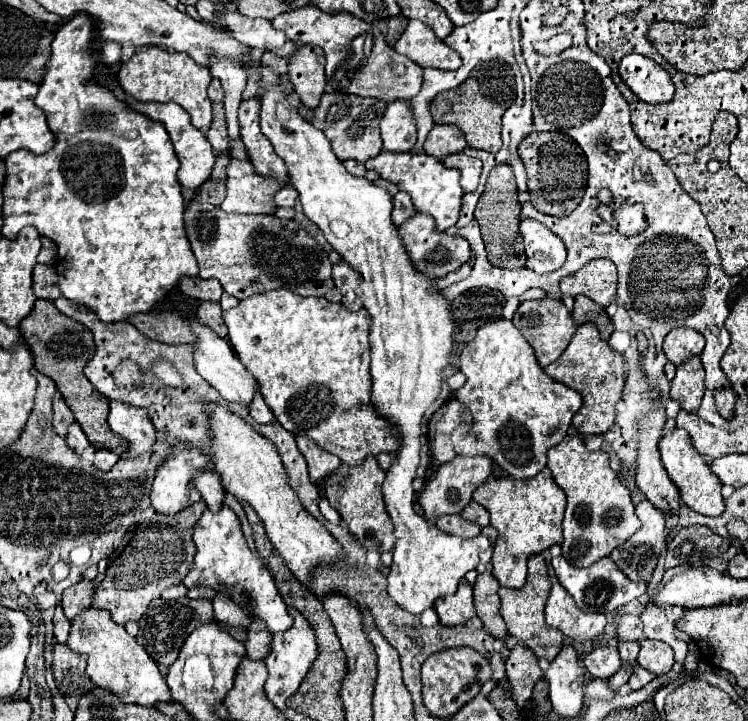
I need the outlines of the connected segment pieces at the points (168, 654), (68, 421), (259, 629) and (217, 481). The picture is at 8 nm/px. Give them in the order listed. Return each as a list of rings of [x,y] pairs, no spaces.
[[[157,598],[149,604],[145,616],[141,616],[139,620],[139,634],[137,634],[137,642],[147,650],[147,654],[159,664],[159,666],[171,666],[177,656],[179,650],[183,646],[183,642],[187,640],[187,636],[201,624],[207,624],[213,620],[213,606],[209,600],[189,600],[189,598],[179,598],[179,600],[163,600]]]
[[[57,392],[57,396],[53,398],[53,410],[55,410],[53,428],[55,428],[55,432],[57,432],[61,438],[65,438],[65,436],[67,436],[67,428],[75,422],[75,418],[73,418],[71,408],[65,404],[65,400],[63,400],[63,396],[61,396],[59,392]]]
[[[253,620],[253,622],[251,622],[251,628],[247,630],[245,648],[247,648],[247,656],[249,656],[251,660],[263,660],[263,658],[269,654],[271,634],[269,634],[269,630],[265,628],[265,624],[261,624],[259,620]]]
[[[203,472],[201,476],[197,476],[195,480],[197,490],[203,496],[203,502],[207,504],[207,508],[211,512],[217,512],[223,506],[223,496],[225,496],[225,488],[221,484],[221,476],[217,476],[217,472]]]

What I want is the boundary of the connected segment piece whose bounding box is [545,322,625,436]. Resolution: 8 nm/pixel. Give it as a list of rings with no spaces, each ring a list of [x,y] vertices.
[[[585,322],[577,328],[567,350],[553,364],[549,364],[545,368],[545,372],[553,380],[557,380],[581,394],[583,406],[573,416],[573,426],[581,434],[585,434],[585,436],[605,434],[613,426],[615,404],[621,400],[623,386],[625,386],[625,358],[623,358],[623,354],[615,352],[605,340],[601,340],[599,330],[595,328],[593,322]]]

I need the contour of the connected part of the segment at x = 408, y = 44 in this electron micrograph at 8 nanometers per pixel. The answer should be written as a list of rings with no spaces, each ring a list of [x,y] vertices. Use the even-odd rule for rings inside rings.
[[[411,20],[401,38],[395,44],[399,54],[409,56],[421,68],[441,68],[441,70],[457,70],[461,66],[459,54],[449,48],[443,40],[435,36],[427,24]]]

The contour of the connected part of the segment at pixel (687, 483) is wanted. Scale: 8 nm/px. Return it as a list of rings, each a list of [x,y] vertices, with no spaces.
[[[677,428],[677,430],[667,432],[667,434],[659,440],[659,452],[661,452],[663,466],[665,466],[671,482],[673,482],[679,490],[687,492],[687,494],[683,494],[683,502],[685,502],[691,510],[695,510],[695,512],[699,512],[699,514],[703,514],[703,516],[721,516],[723,510],[725,510],[725,500],[723,500],[723,496],[721,496],[721,482],[719,482],[717,476],[711,472],[711,468],[707,466],[703,457],[699,456],[697,450],[691,448],[691,446],[693,446],[693,444],[691,444],[689,434],[687,434],[685,430]]]

